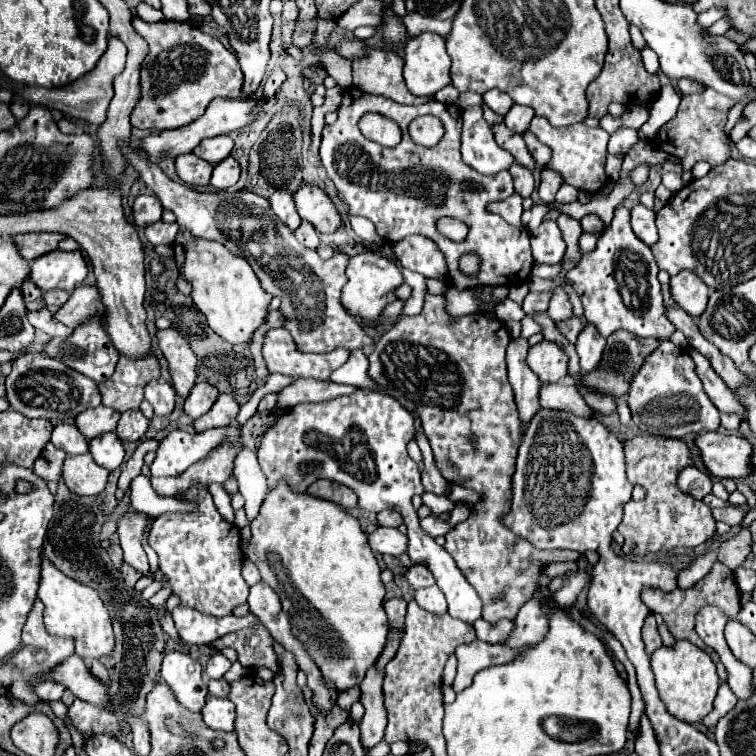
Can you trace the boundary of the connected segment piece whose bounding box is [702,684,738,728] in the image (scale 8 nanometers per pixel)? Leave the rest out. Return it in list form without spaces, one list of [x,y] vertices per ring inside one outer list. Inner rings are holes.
[[[722,684],[718,694],[716,694],[716,700],[714,700],[714,710],[702,720],[702,724],[706,728],[714,728],[722,716],[726,716],[730,710],[734,710],[736,702],[738,702],[738,698],[730,692],[728,684]]]

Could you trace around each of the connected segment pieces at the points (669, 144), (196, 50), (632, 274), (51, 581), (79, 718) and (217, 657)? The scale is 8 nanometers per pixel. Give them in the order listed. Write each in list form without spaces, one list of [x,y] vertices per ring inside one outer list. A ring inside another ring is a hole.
[[[712,88],[686,94],[682,96],[676,116],[658,130],[654,144],[664,148],[664,152],[680,158],[684,170],[692,170],[692,166],[702,160],[706,160],[710,166],[722,164],[730,156],[730,142],[728,142],[728,136],[724,134],[724,124],[726,124],[728,110],[732,106],[734,104],[730,104],[726,96],[714,92]]]
[[[134,16],[132,26],[148,42],[148,54],[140,70],[140,100],[130,116],[134,128],[174,130],[198,120],[214,98],[240,96],[242,70],[236,56],[216,36],[178,20],[144,22]]]
[[[618,206],[614,210],[610,226],[600,234],[596,248],[580,258],[580,262],[566,274],[566,282],[572,284],[572,288],[580,296],[586,320],[596,324],[598,332],[604,338],[622,328],[640,338],[652,336],[658,340],[668,340],[676,328],[664,316],[660,282],[656,274],[658,266],[654,262],[650,246],[646,246],[630,228],[630,210]],[[624,286],[630,290],[630,296],[622,296]],[[640,290],[644,292],[644,296],[634,296]]]
[[[42,558],[42,578],[38,588],[38,598],[44,602],[44,624],[52,636],[72,638],[76,646],[76,654],[84,660],[100,660],[110,656],[114,650],[114,632],[108,608],[100,600],[98,592],[86,584],[80,584],[60,570],[56,570],[50,560]]]
[[[76,698],[68,708],[68,716],[84,736],[108,734],[108,728],[112,736],[118,732],[118,718],[106,706],[94,706],[86,700]]]
[[[218,652],[218,654],[214,654],[214,656],[208,660],[204,672],[206,672],[208,678],[214,678],[214,680],[216,680],[216,678],[222,678],[222,676],[230,670],[230,666],[232,666],[232,662],[230,662],[224,654]]]

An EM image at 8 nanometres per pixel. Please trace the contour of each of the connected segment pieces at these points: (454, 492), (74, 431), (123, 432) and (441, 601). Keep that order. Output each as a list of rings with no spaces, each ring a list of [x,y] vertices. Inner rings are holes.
[[[448,484],[448,490],[446,490],[446,496],[456,504],[456,502],[466,502],[466,504],[478,504],[482,502],[484,498],[480,496],[480,492],[474,492],[474,490],[468,490],[460,484]]]
[[[56,424],[52,430],[52,438],[50,442],[64,450],[68,456],[76,456],[76,454],[84,454],[88,452],[88,440],[78,432],[78,428],[74,424]]]
[[[126,410],[118,420],[116,434],[122,442],[138,442],[148,432],[148,426],[150,420],[140,410]]]
[[[438,586],[416,590],[414,600],[418,602],[418,606],[422,606],[424,610],[428,610],[432,614],[444,614],[446,612],[446,598]]]

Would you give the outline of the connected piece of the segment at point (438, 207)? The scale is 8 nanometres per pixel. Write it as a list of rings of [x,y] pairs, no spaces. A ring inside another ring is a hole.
[[[346,90],[338,108],[338,120],[330,126],[324,126],[322,130],[320,160],[326,176],[334,182],[338,194],[348,204],[348,212],[352,216],[364,216],[372,220],[376,232],[386,242],[398,242],[410,234],[422,234],[432,238],[446,258],[448,278],[454,288],[468,290],[480,286],[484,280],[492,280],[492,286],[520,284],[530,278],[534,266],[528,244],[530,234],[524,228],[512,228],[498,214],[492,214],[486,208],[488,204],[506,200],[514,194],[512,176],[508,170],[502,170],[494,176],[484,176],[466,166],[460,156],[460,134],[462,110],[456,104],[442,104],[438,100],[430,100],[428,104],[408,106],[398,104],[386,96],[370,96],[366,92]],[[364,112],[388,112],[388,118],[396,120],[402,130],[402,142],[394,148],[384,148],[366,140],[356,126]],[[422,114],[432,114],[440,118],[446,128],[442,140],[432,148],[418,146],[408,136],[408,122]],[[466,184],[474,184],[478,186],[478,190],[466,190]],[[440,216],[452,216],[468,224],[468,236],[462,242],[450,242],[448,238],[440,238],[434,226],[436,218]],[[464,252],[476,252],[482,258],[480,274],[474,278],[468,278],[458,270],[458,258]]]

